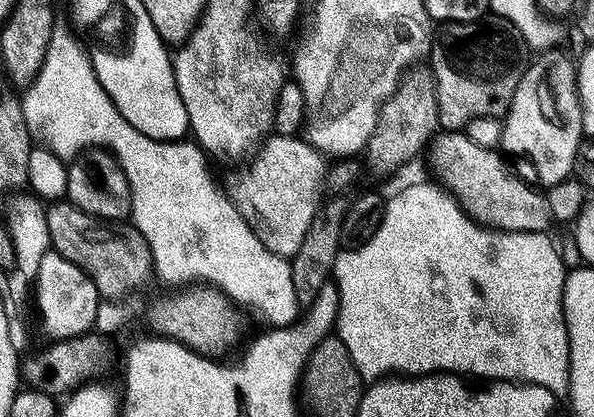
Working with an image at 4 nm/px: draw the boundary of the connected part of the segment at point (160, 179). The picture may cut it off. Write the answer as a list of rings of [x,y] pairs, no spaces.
[[[53,32],[48,51],[45,53],[44,66],[35,82],[21,94],[28,131],[38,141],[40,138],[43,141],[40,143],[45,144],[46,149],[52,150],[58,158],[64,160],[76,158],[82,150],[98,148],[108,150],[119,161],[119,167],[125,172],[131,189],[129,218],[149,244],[156,279],[159,277],[163,282],[172,282],[172,287],[175,288],[184,284],[214,286],[222,290],[236,307],[248,306],[249,309],[255,310],[256,316],[264,318],[268,327],[282,328],[291,325],[300,317],[301,307],[297,292],[293,292],[290,261],[280,254],[269,252],[265,244],[261,244],[250,224],[243,219],[235,203],[224,191],[223,194],[219,191],[218,184],[211,179],[211,174],[207,171],[208,155],[198,142],[158,142],[133,128],[133,124],[129,124],[129,120],[125,120],[125,116],[117,112],[113,100],[91,69],[88,47],[84,43],[82,46],[77,38],[74,33]]]

